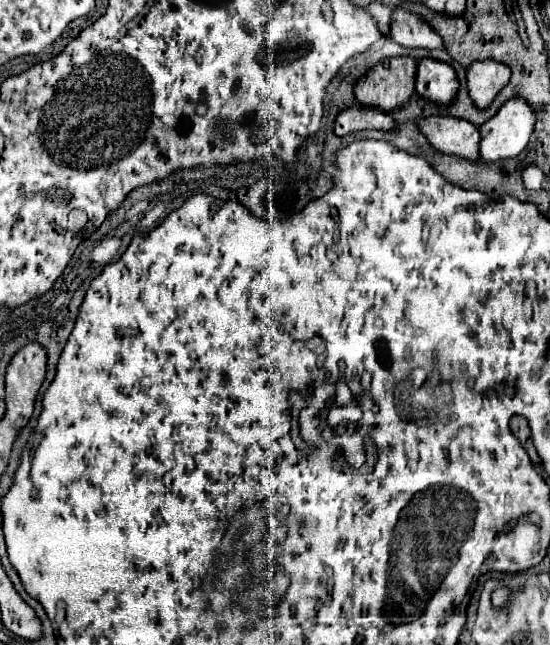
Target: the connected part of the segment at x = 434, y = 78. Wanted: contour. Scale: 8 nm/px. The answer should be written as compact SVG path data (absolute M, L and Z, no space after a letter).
M433 58L417 60L417 76L415 76L415 90L421 98L449 104L459 88L455 70L449 64L443 64Z

